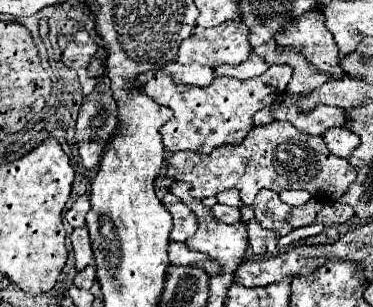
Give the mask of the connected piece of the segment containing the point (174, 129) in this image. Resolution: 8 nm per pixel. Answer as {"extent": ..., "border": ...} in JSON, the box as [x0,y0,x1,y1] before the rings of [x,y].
{"extent":[139,65,293,153],"border":[[[271,65],[263,75],[253,79],[237,81],[233,77],[215,77],[209,87],[185,87],[181,83],[173,83],[167,71],[157,69],[147,81],[139,85],[139,89],[159,105],[173,109],[173,117],[163,125],[165,151],[211,153],[221,145],[239,145],[253,129],[255,111],[269,107],[285,93],[291,73],[293,69],[289,65]]]}

